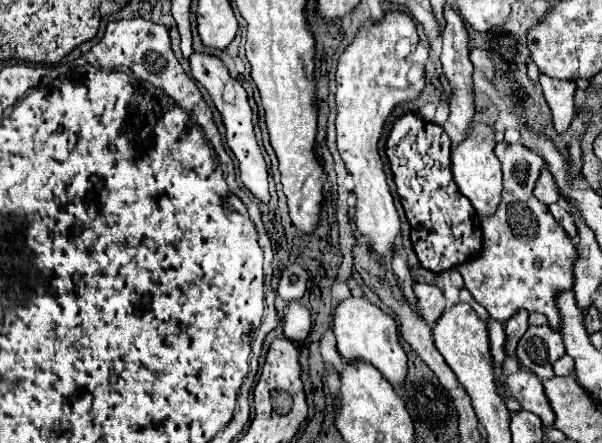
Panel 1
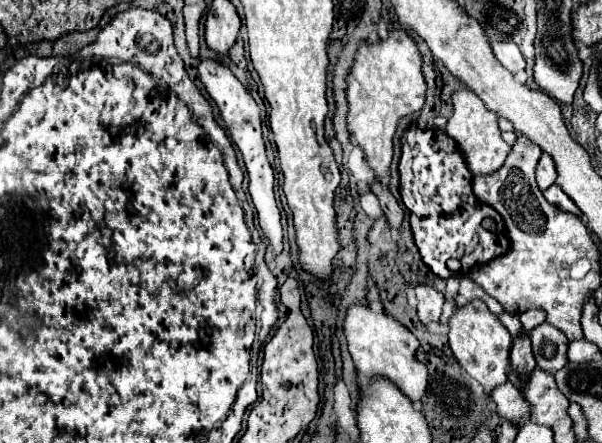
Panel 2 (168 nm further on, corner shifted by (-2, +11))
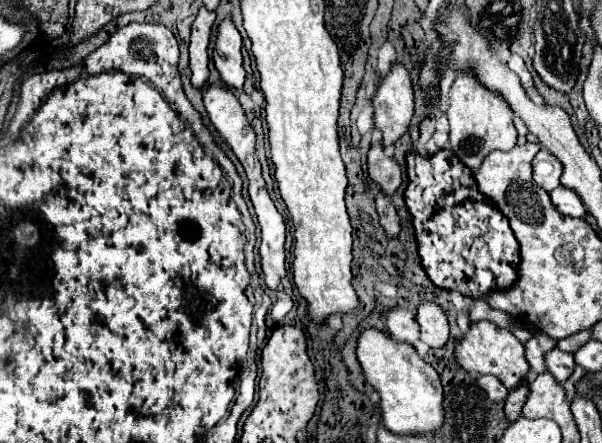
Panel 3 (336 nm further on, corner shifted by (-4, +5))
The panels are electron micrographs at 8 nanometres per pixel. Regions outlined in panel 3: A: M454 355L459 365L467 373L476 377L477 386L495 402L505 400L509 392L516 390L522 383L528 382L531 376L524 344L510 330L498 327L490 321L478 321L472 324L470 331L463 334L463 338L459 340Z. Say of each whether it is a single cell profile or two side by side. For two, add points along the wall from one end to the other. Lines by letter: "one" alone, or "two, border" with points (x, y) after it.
A: two, border (476, 377), (479, 374), (493, 374), (508, 392)

